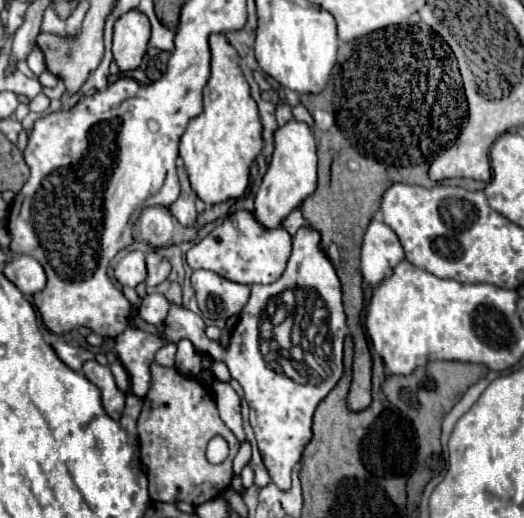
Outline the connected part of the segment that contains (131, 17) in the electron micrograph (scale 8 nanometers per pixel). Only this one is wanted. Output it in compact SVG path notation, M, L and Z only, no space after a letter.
M131 9L115 21L113 57L121 71L131 71L141 65L151 37L151 23L145 13Z

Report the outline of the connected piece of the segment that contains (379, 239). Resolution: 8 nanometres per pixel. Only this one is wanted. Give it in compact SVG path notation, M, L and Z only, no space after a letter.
M373 219L361 246L361 275L371 287L391 277L395 265L403 261L403 247L381 219Z

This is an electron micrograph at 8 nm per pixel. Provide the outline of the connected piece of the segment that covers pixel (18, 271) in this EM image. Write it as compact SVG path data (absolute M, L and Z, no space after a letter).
M19 255L17 259L13 257L5 265L3 275L13 285L17 285L25 295L35 295L37 291L41 291L45 287L45 281L47 281L43 267L31 255Z

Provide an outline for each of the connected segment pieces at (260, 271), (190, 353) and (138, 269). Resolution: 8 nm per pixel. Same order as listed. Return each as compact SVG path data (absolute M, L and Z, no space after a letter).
M239 209L221 223L221 227L215 227L205 239L195 243L187 251L187 263L191 269L207 269L215 271L217 275L243 283L273 283L283 275L283 269L287 267L287 257L291 255L291 241L293 237L287 233L287 229L263 229L259 221L255 221L253 211Z
M181 339L177 343L177 357L175 357L175 367L187 375L195 377L201 371L201 353L191 345L191 341Z
M129 251L115 267L115 279L127 287L137 287L139 283L143 283L147 279L145 253L143 251Z

